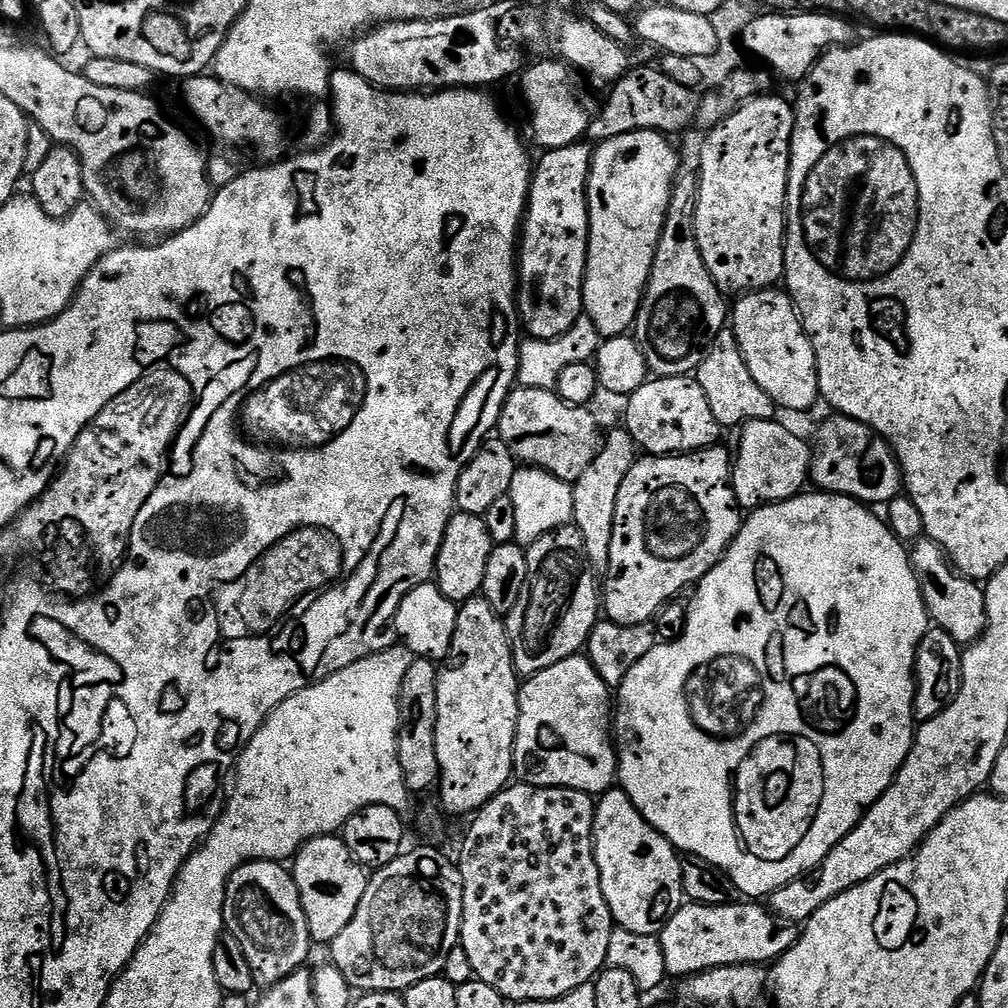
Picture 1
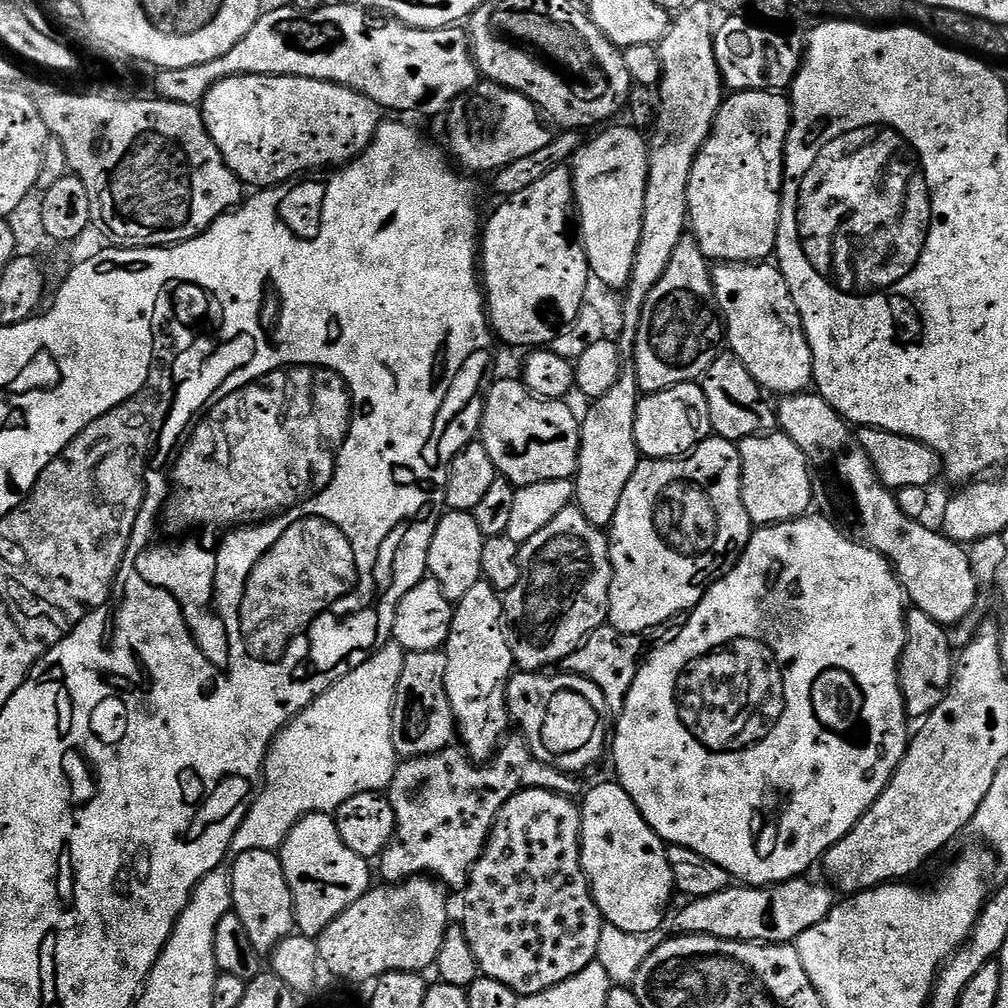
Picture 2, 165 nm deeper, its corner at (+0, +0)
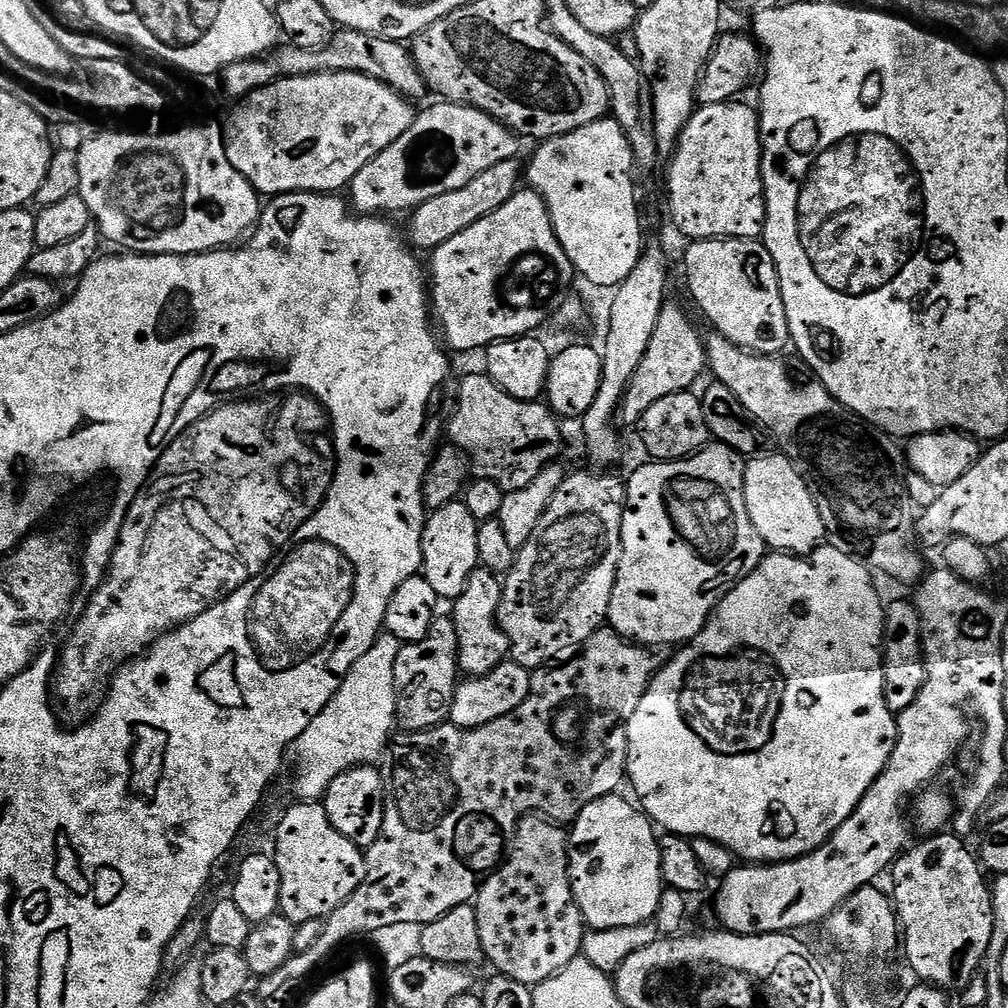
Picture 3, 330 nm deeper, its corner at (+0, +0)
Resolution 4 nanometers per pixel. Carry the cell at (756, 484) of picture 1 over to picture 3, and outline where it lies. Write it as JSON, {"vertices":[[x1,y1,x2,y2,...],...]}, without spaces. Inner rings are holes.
{"vertices":[[769,454,749,459,744,466,744,493,746,494,746,510,750,514,750,522,754,522,754,530,758,530,758,534,769,549,780,554,791,554,803,558,811,556,817,548,825,543,826,529,822,514,819,513,807,481,801,475,801,469,787,456]]}

